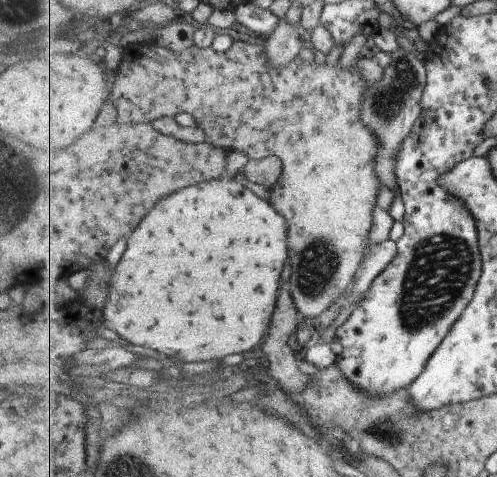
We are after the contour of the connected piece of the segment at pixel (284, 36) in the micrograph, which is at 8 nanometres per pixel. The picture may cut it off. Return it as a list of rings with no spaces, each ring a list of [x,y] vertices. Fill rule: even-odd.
[[[285,16],[279,18],[279,21],[281,22],[263,44],[265,57],[275,69],[282,69],[294,60],[305,43],[302,33],[293,23],[286,22]]]

